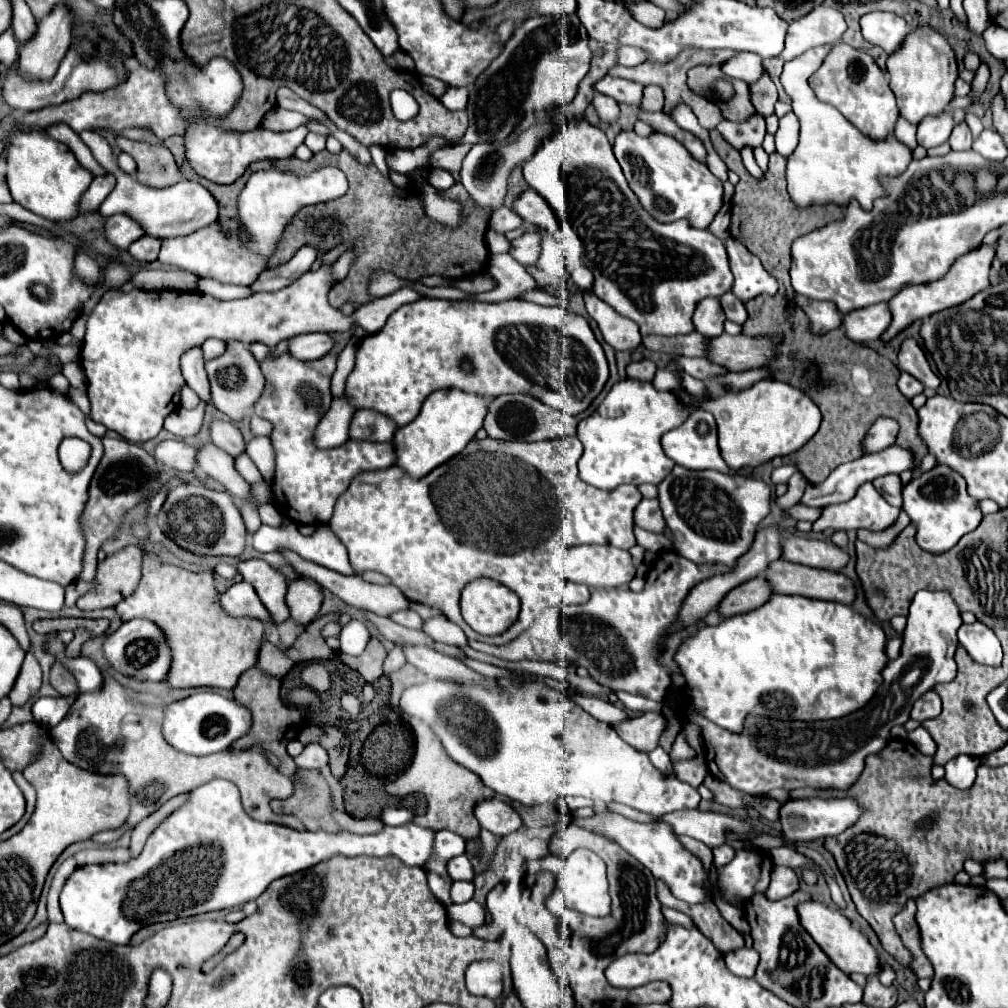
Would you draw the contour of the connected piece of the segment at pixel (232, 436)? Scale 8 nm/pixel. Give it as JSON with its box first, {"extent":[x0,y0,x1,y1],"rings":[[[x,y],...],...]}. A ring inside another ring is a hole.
{"extent":[211,420,245,458],"rings":[[[215,420],[211,424],[211,440],[215,446],[225,450],[231,458],[237,458],[245,452],[245,440],[243,440],[241,432],[231,422]]]}

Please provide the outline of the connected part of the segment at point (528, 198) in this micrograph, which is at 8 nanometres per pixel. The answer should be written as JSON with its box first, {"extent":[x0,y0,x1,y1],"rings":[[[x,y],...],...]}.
{"extent":[513,190,559,234],"rings":[[[525,190],[513,204],[513,210],[523,218],[523,222],[533,224],[535,228],[549,232],[549,234],[557,234],[559,232],[559,222],[557,222],[557,214],[553,212],[553,208],[545,202],[545,198],[541,198],[537,192],[533,190]]]}

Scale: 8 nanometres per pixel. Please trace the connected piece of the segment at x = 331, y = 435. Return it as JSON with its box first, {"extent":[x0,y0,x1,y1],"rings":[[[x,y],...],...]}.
{"extent":[313,398,355,450],"rings":[[[347,398],[333,400],[327,414],[321,418],[321,424],[317,424],[315,428],[313,444],[321,450],[327,450],[327,448],[337,448],[343,442],[347,442],[347,430],[349,430],[353,412],[355,408],[349,406]]]}

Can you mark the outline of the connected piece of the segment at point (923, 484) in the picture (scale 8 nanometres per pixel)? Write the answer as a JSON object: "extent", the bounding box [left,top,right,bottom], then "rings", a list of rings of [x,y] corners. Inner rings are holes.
{"extent":[903,466,983,554],"rings":[[[935,466],[933,470],[923,472],[905,484],[903,510],[917,526],[918,545],[933,554],[951,549],[963,534],[975,530],[983,520],[979,500],[969,496],[965,480],[955,470],[949,470],[949,466]]]}

